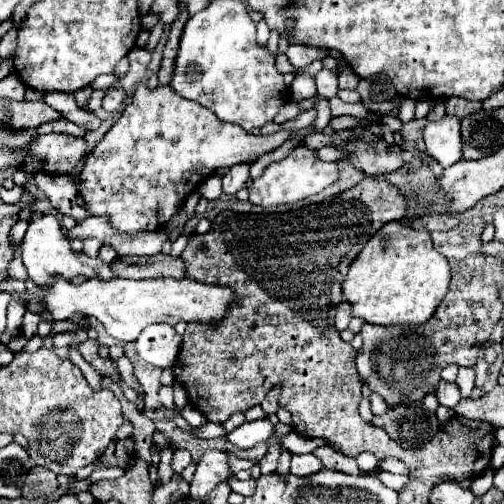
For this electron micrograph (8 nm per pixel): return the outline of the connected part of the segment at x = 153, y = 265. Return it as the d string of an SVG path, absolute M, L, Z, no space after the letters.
M162 252L158 256L118 256L110 264L110 268L118 278L134 278L134 280L158 276L184 278L182 260Z

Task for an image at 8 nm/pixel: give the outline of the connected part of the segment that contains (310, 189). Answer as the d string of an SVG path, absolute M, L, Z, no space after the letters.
M294 148L288 158L270 164L264 174L250 184L250 196L248 200L252 204L260 206L278 206L278 204L288 204L296 202L302 198L308 198L312 194L318 194L324 190L328 184L338 180L338 168L334 162L322 162L314 156L312 150L308 148Z

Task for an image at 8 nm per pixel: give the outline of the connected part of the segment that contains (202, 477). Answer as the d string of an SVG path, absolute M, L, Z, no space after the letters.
M208 450L198 466L196 472L192 476L190 482L190 496L196 500L204 500L216 484L224 482L230 476L230 468L228 468L228 458L222 450Z

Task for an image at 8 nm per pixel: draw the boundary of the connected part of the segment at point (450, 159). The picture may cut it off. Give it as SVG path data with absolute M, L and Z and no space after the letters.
M444 116L438 122L428 122L424 126L424 142L426 142L428 154L444 168L450 168L462 158L460 118Z

